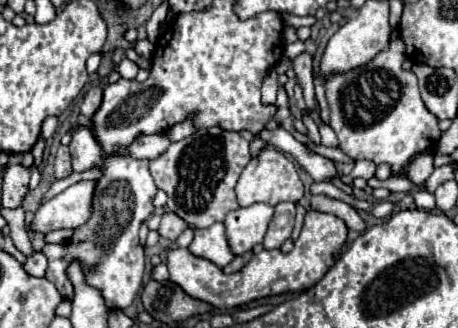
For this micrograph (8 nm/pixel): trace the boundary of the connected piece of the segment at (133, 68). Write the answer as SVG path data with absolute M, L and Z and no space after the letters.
M124 58L124 60L122 60L122 64L118 66L118 72L120 72L120 76L122 76L122 78L126 78L126 80L134 80L134 78L136 78L136 74L138 74L138 66L136 66L132 60Z

